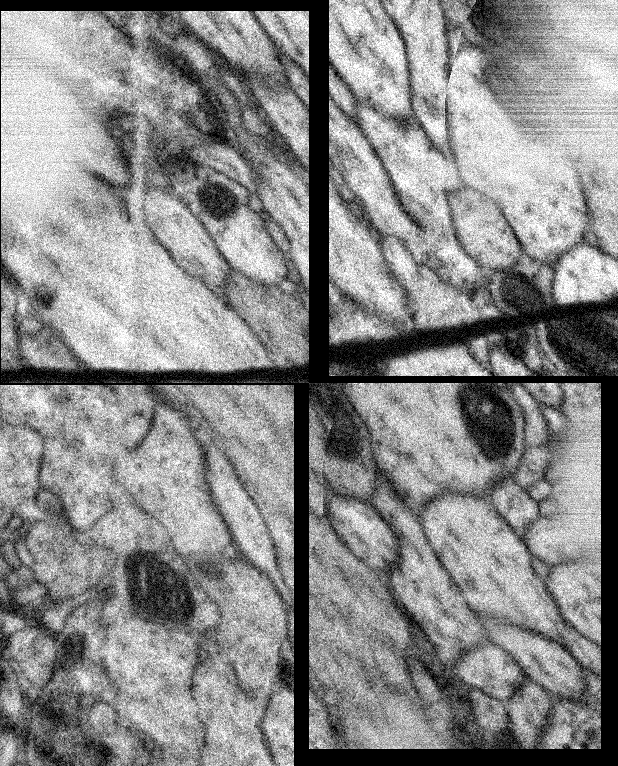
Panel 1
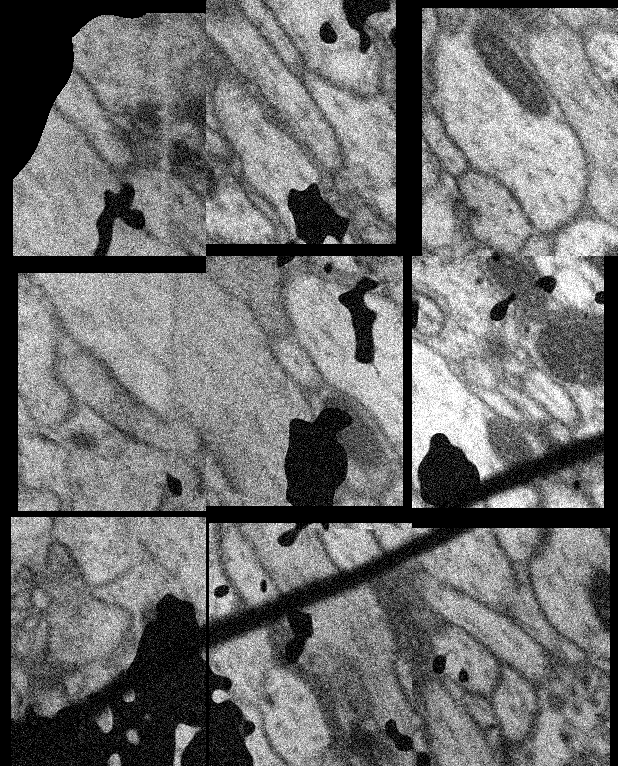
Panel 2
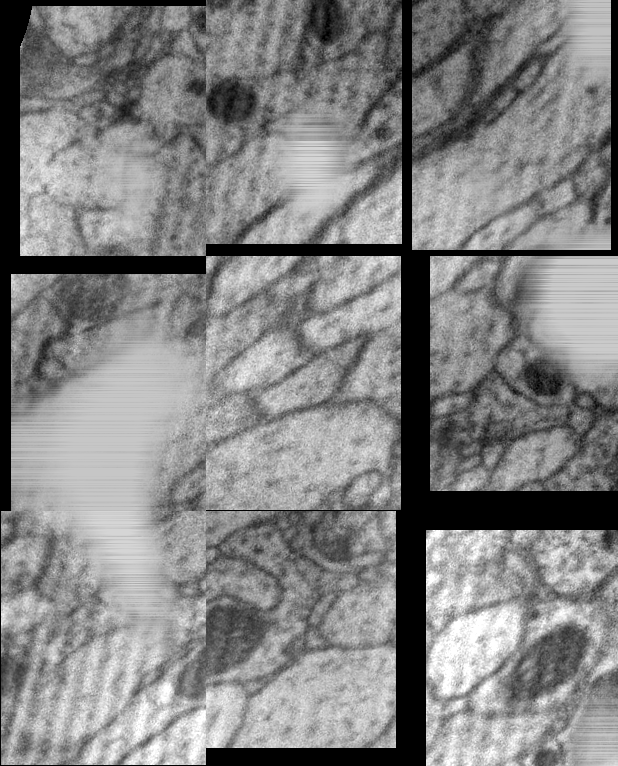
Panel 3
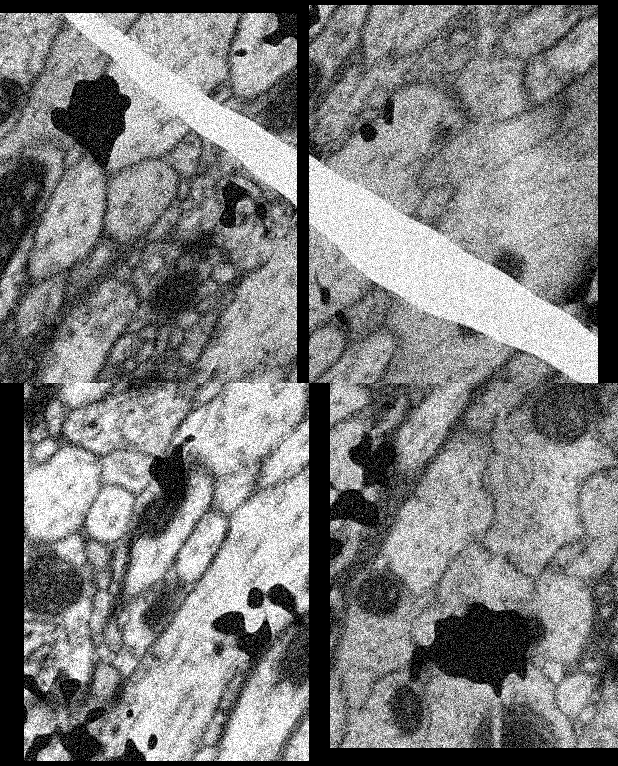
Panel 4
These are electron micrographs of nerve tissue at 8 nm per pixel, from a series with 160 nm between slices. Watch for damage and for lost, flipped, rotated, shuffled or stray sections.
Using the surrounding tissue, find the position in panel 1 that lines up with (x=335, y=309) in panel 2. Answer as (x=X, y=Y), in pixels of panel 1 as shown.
(x=349, y=309)

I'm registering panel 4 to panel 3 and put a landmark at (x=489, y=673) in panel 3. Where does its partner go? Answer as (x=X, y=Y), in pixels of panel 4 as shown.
(x=33, y=221)

